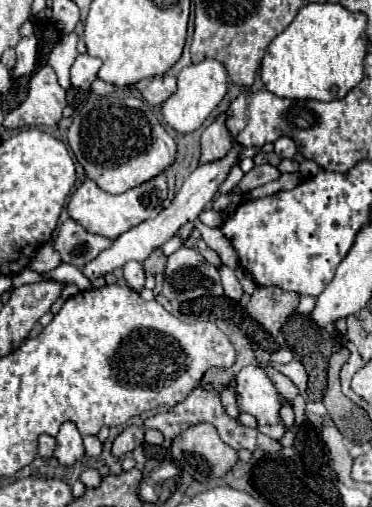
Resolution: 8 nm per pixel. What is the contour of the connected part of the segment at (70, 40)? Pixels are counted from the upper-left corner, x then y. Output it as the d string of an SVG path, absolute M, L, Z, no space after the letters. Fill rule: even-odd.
M76 32L62 36L62 40L54 46L54 50L50 52L50 58L48 58L48 64L54 68L60 86L66 90L70 90L70 66L74 64L76 56L78 56L76 42L78 42Z

